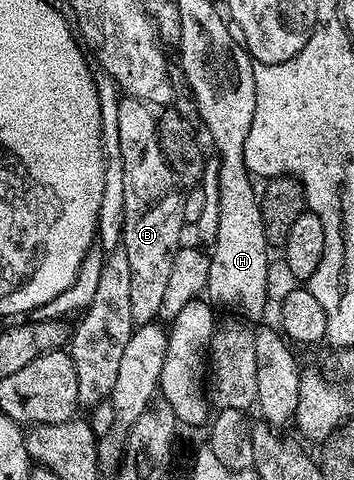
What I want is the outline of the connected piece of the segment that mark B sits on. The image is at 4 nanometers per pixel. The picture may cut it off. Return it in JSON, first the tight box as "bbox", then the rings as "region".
{"bbox":[117,96,184,326],"region":[[[123,96],[117,108],[117,134],[121,148],[121,168],[125,180],[123,237],[121,247],[129,258],[130,303],[136,326],[158,319],[161,300],[168,287],[175,254],[180,250],[178,237],[183,226],[184,195],[159,143],[157,114],[148,103]]]}

